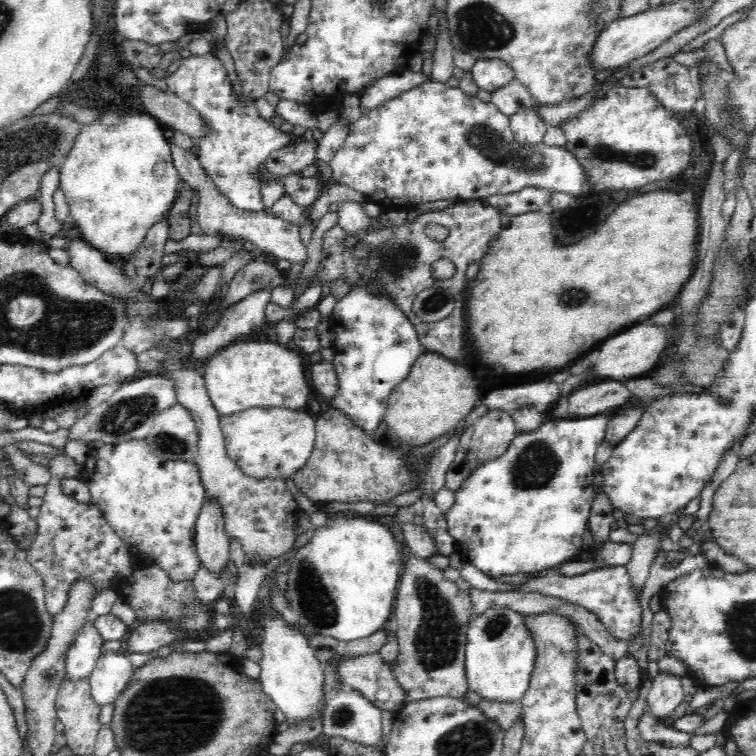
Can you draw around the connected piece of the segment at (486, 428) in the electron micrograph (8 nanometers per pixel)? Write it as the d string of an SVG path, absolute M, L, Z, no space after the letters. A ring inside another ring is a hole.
M500 409L487 411L460 436L455 457L445 474L445 487L456 493L479 465L501 457L509 449L510 443L516 435L515 422L510 414Z

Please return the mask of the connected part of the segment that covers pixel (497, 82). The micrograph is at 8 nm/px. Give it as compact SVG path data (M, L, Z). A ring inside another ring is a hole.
M477 60L469 70L478 88L493 93L515 78L514 71L503 60Z

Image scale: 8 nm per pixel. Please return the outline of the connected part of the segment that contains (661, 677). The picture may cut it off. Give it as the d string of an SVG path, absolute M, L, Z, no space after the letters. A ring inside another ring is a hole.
M659 673L653 678L647 694L650 713L659 720L669 721L672 711L683 701L681 677Z

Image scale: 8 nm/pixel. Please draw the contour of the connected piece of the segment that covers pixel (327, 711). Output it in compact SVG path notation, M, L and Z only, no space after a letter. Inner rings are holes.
M341 685L336 696L325 704L323 710L323 733L328 737L342 737L349 742L377 748L383 731L381 711L352 687Z

